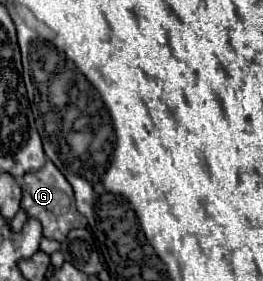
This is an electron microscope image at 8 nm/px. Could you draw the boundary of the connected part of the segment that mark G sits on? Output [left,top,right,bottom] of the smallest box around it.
[22,160,86,242]

